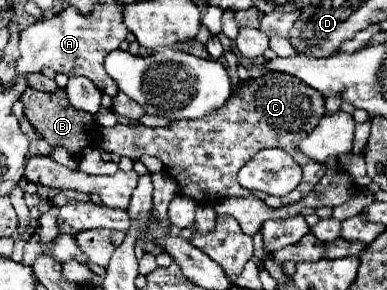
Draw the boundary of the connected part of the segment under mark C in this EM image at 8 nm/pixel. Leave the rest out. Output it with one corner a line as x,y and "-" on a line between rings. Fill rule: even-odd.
267,73
255,81
251,81
249,85
241,85
241,95
235,95
231,97
221,109
215,109
213,113
209,113
207,117
201,117
201,119
191,119
191,121
175,121
171,127
157,127
157,129
151,129
151,127
145,127
145,125
139,125
139,127
129,127
129,125
121,125
117,123
115,127
105,127
101,129
101,139
99,139
99,147
103,151
109,151
109,153
119,153
123,157
131,157
131,159
137,159
141,155
153,155
157,159
163,161
165,165
165,173
171,175
179,187
181,187
181,193
183,195
189,195
193,197
195,201
203,203
203,205
209,205
209,203
215,203
219,199
225,199
225,197
249,197
249,195
255,195
259,199
263,199
269,207
277,209
277,207
283,207
283,205
289,205
289,203
297,203
301,201
305,195
309,195
313,191
313,187
319,183
319,179
323,177
325,173
325,167
319,165
319,163
313,163
311,159
305,159
303,155
299,155
297,151
297,145
303,137
307,137
319,123
319,119
325,115
325,97
319,95
319,91
307,87
303,81
299,79
293,79
291,75
285,75
285,73
-
267,147
281,147
283,151
287,151
303,169
303,179
301,183
297,185
295,191
291,191
289,195
285,197
273,197
273,195
267,195
267,193
259,193
259,191
247,191
239,185
237,181
237,171
261,149
267,149

